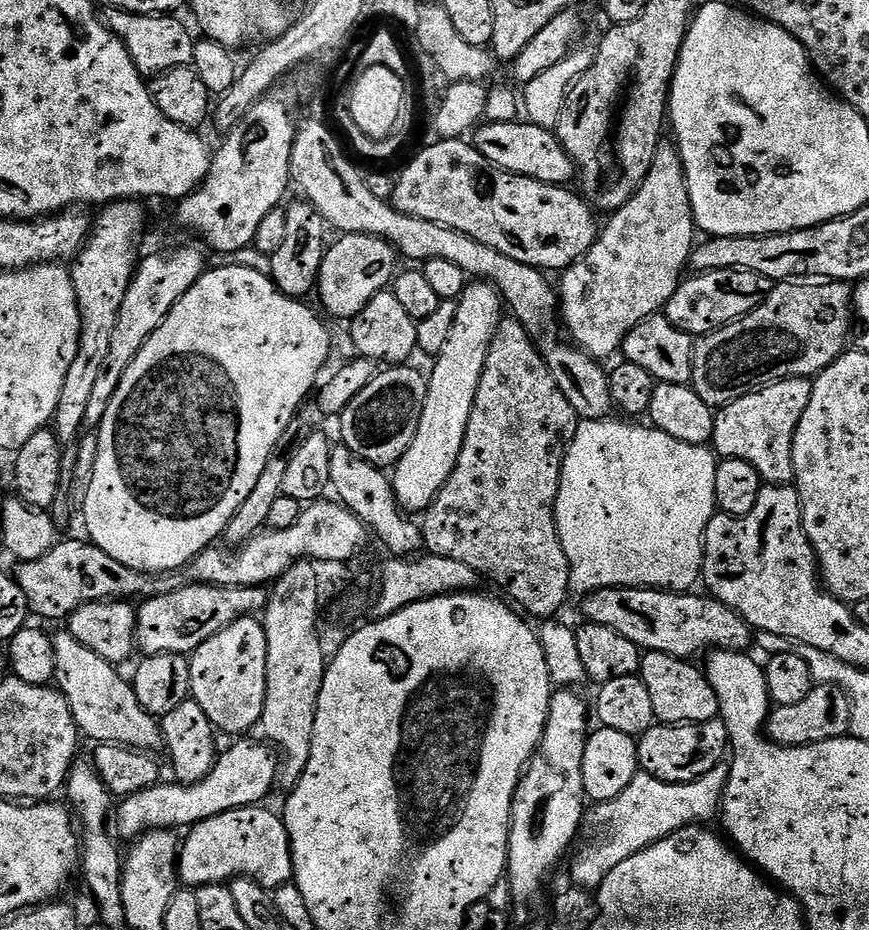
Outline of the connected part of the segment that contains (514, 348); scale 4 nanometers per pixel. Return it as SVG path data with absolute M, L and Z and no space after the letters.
M515 318L501 319L498 330L494 334L494 342L490 342L486 366L482 370L482 378L478 382L478 394L474 398L474 410L470 414L470 426L466 426L466 438L462 442L462 454L458 454L454 474L450 474L450 478L444 483L442 490L432 501L432 505L423 513L422 531L425 549L431 555L454 558L457 562L462 562L473 568L485 581L493 580L494 583L501 584L505 592L503 595L517 609L527 613L529 617L555 617L556 611L567 602L568 592L570 593L572 588L572 575L566 558L566 550L562 550L562 542L558 538L558 530L556 529L556 499L560 489L562 466L568 453L568 443L574 438L577 423L578 417L574 406L570 406L570 402L566 402L566 394L562 394L562 390L558 390L558 382L554 382L554 374L550 374L548 363L544 361L533 333Z

